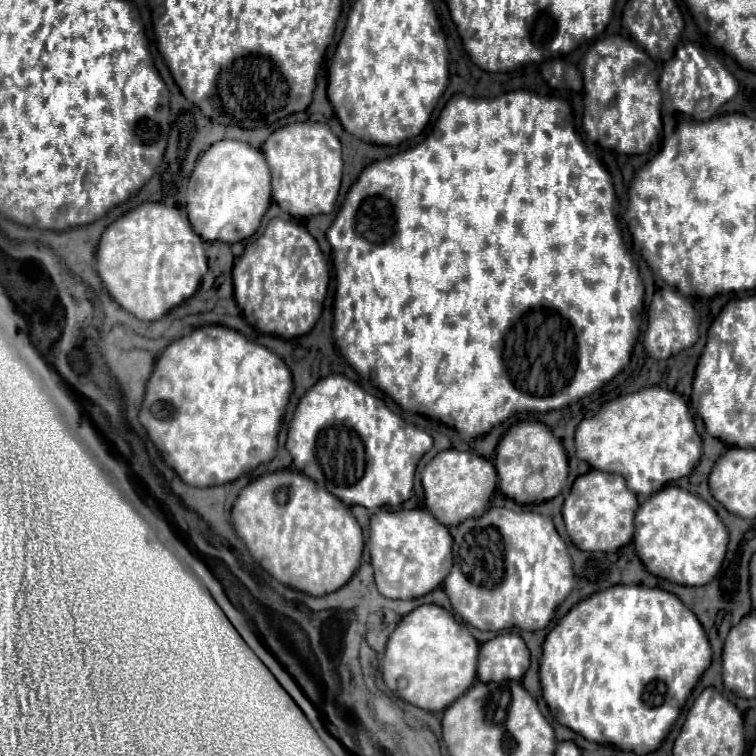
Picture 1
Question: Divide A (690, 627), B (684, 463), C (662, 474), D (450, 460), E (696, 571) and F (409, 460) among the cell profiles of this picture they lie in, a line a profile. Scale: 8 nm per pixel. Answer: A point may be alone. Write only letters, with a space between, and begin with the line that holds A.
A
B C
D
E
F

